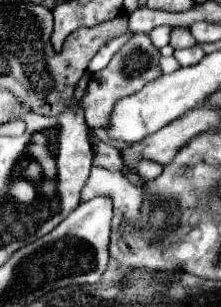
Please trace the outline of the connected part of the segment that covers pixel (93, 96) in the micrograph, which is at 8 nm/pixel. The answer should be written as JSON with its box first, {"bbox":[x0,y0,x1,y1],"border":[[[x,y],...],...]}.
{"bbox":[81,34,161,128],"border":[[[135,34],[131,42],[127,42],[119,54],[115,54],[107,68],[91,74],[91,80],[87,84],[87,92],[81,98],[81,108],[85,112],[85,120],[89,128],[105,128],[109,122],[109,116],[113,112],[113,106],[117,100],[131,96],[139,92],[147,82],[161,76],[159,70],[159,50],[151,44],[147,34]]]}

